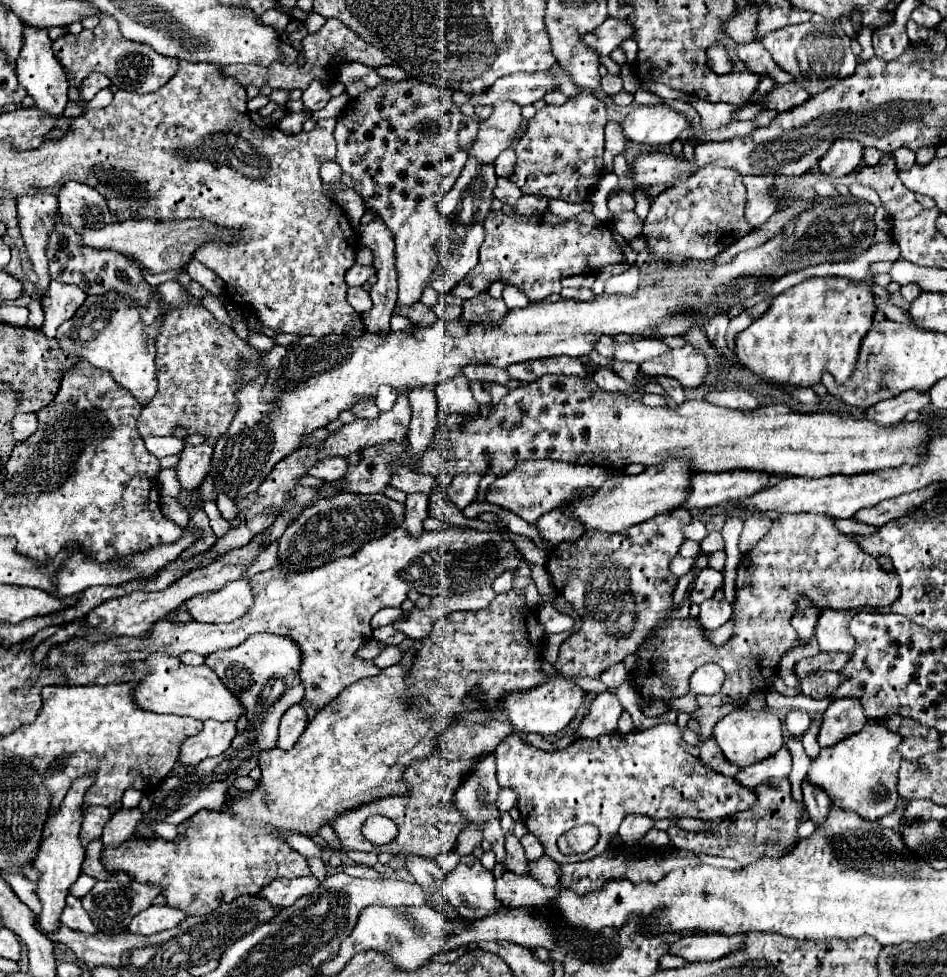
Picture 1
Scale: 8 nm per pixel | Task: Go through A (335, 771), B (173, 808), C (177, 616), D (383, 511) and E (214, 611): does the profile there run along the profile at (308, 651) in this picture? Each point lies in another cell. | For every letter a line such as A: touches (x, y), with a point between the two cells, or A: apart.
A: touches (342, 691)
B: touches (274, 634)
C: touches (176, 623)
D: touches (337, 558)
E: touches (234, 619)

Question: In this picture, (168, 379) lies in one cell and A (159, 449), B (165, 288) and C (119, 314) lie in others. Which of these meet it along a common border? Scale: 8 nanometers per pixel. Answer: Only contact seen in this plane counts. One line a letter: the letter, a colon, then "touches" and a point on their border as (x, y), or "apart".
A: touches (157, 435)
B: touches (177, 304)
C: touches (155, 358)

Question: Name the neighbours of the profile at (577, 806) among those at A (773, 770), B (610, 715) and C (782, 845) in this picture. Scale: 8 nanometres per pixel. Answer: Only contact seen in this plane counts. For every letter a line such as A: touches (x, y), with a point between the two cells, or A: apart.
A: touches (743, 784)
B: touches (598, 737)
C: touches (747, 808)

